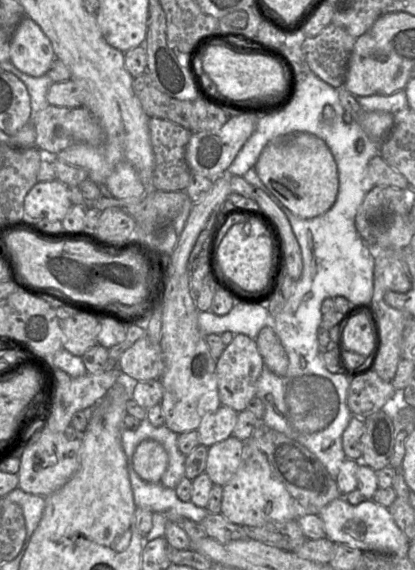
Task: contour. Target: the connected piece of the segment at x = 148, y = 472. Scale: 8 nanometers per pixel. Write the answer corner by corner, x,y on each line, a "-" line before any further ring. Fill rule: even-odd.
144,440
133,455
133,467
144,481
158,483
168,466
168,453
163,445
155,440

